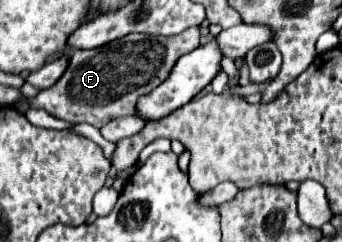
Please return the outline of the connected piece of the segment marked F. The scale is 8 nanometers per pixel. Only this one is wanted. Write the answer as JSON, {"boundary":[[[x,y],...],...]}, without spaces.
{"boundary":[[[189,28],[177,36],[127,34],[125,38],[93,50],[75,50],[61,80],[27,100],[31,108],[43,108],[51,116],[101,128],[113,118],[135,116],[137,100],[157,88],[169,76],[175,62],[199,46],[199,28]]]}

